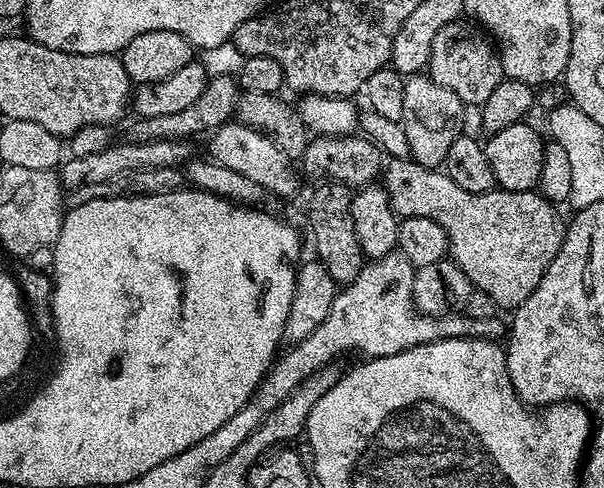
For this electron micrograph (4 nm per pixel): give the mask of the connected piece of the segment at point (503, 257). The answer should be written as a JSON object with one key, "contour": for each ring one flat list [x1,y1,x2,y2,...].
{"contour":[[306,93,302,95,296,103,295,109,299,113,302,122,310,133,321,134,325,137,315,137,308,141,307,148,301,157,301,163,307,175,313,180,330,179,341,184,346,184,353,188,364,187,372,183,379,170,385,164,383,187,390,198,391,208,397,216,407,219,409,217,432,218,439,226,446,231,448,241,448,251,450,257,458,265,462,272,471,279,472,285,478,291,489,294,495,304,500,308,514,310,519,308,525,298,537,290,537,282,549,270,549,262,557,258,557,250,561,250,561,242,565,231,565,220,559,217,559,212,543,196,538,196,538,191,505,191,494,188,485,193,473,193,462,189,444,172,438,169,421,167,414,160,408,158,388,157,385,160,384,152,372,142,372,140,355,134,355,136,345,135,355,132,358,127,359,108,348,97,323,96]]}

